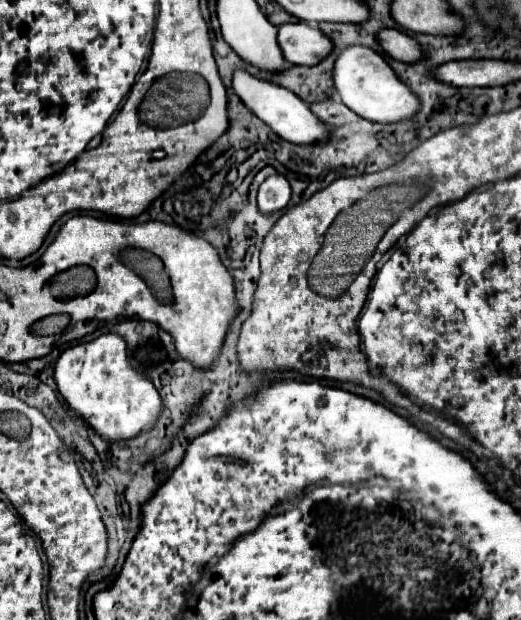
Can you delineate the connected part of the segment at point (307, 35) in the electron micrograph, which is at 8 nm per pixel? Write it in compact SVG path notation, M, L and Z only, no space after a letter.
M307 22L279 26L279 46L289 64L319 64L333 50L333 42L317 26Z

